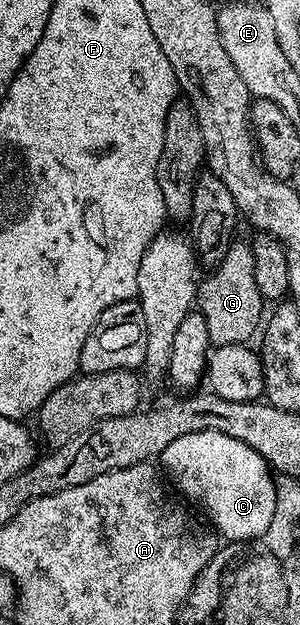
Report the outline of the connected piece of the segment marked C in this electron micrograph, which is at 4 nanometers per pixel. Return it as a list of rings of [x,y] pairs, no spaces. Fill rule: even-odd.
[[[216,431],[185,433],[185,437],[177,437],[173,445],[164,449],[162,463],[165,475],[167,470],[166,478],[187,490],[188,497],[203,507],[204,513],[212,519],[214,530],[222,538],[224,535],[225,540],[255,539],[272,530],[278,497],[277,479],[257,449]]]

